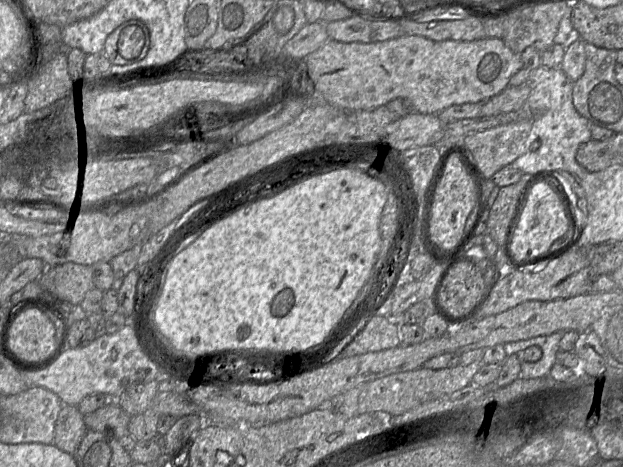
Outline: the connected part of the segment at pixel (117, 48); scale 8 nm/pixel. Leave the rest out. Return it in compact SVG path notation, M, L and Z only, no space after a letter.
M132 19L122 23L108 35L104 53L116 65L126 65L142 60L150 45L150 34L144 22Z

